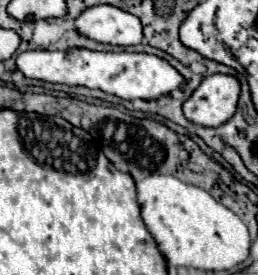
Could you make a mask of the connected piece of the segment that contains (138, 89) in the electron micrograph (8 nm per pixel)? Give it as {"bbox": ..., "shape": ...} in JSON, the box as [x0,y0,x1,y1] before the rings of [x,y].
{"bbox":[16,49,184,99],"shape":[[[68,49],[68,51],[24,51],[16,57],[16,69],[22,71],[24,77],[62,83],[72,87],[88,87],[100,89],[104,93],[118,95],[122,99],[156,99],[160,95],[168,95],[170,91],[184,85],[184,77],[164,59],[148,53],[96,53],[88,49]]]}

